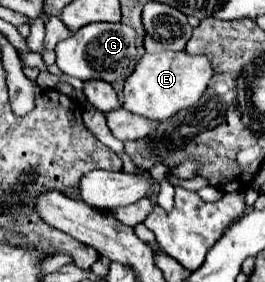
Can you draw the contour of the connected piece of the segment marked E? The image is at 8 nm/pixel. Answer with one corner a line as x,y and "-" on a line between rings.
185,50
145,54
139,60
135,72
125,80
123,108
151,120
167,120
179,110
199,102
213,74
215,70
211,68
211,60
207,60
207,56
191,56

